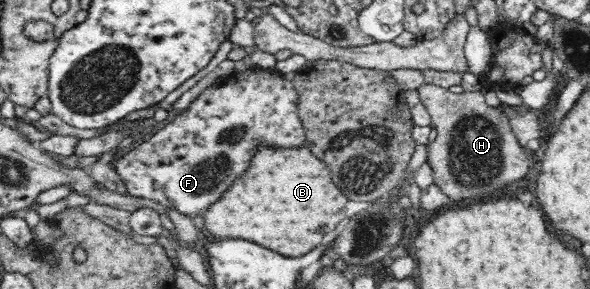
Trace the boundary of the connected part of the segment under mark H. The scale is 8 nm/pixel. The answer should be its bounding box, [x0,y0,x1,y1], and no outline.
[416,83,529,201]

